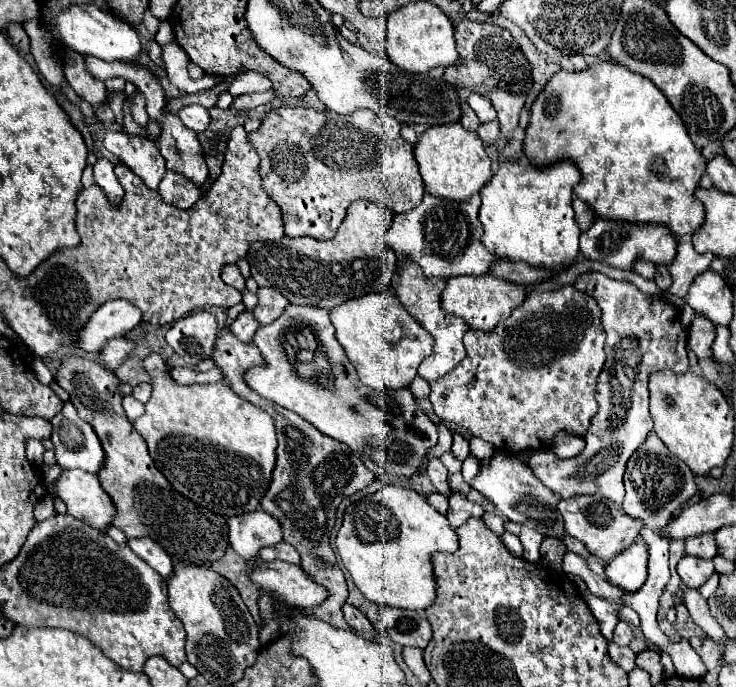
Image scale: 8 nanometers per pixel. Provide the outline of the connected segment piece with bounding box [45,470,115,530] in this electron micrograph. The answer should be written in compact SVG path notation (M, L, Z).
M65 470L55 482L45 484L47 496L61 498L67 506L67 514L73 518L105 530L115 516L111 498L101 488L95 474L83 470Z

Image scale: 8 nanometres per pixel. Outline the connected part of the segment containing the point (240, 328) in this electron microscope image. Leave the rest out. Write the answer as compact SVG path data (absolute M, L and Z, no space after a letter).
M243 310L237 314L237 318L231 322L231 332L241 340L241 342L251 342L253 334L257 332L259 322L253 316L251 310Z

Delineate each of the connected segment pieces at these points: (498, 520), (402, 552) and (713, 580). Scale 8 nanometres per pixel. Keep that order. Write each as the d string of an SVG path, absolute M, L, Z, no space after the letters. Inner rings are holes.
M483 514L481 520L485 522L485 526L487 526L495 536L501 538L501 536L505 534L505 522L503 522L501 516L497 516L497 514Z
M383 486L375 494L365 496L353 502L351 506L347 506L343 516L343 526L339 528L335 544L337 544L337 554L341 556L345 568L353 576L353 582L363 596L383 606L415 610L415 612L427 610L437 598L433 564L431 564L433 554L435 552L453 554L459 550L459 538L455 530L451 530L447 518L439 514L435 508L431 508L425 496L401 486Z
M715 571L715 574L701 587L699 588L699 593L704 599L711 597L711 594L715 592L717 586L719 586L719 576L720 574Z

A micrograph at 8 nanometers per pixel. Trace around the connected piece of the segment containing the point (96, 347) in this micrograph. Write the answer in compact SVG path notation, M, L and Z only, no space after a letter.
M109 300L91 318L79 336L85 352L101 352L115 336L129 334L141 322L141 310L125 300Z

